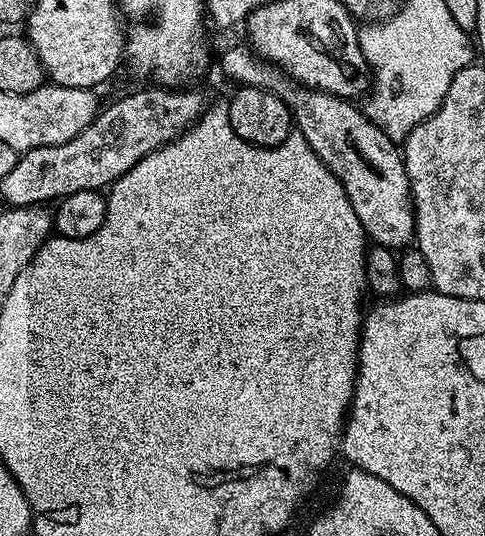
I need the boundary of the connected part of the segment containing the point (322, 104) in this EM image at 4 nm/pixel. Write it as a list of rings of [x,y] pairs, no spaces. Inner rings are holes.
[[[242,45],[243,47],[231,47],[223,55],[223,71],[231,79],[236,79],[236,84],[245,87],[260,87],[266,91],[272,91],[277,97],[281,97],[281,101],[285,101],[285,105],[291,110],[293,116],[294,126],[297,128],[298,134],[305,137],[305,141],[309,141],[309,145],[313,149],[313,153],[317,153],[317,157],[321,157],[321,161],[333,173],[333,177],[337,177],[337,181],[341,181],[341,185],[345,189],[345,193],[349,197],[349,205],[353,205],[353,213],[357,213],[357,221],[361,221],[363,232],[367,234],[368,240],[372,244],[381,247],[390,247],[392,249],[407,249],[415,243],[415,208],[411,201],[411,182],[407,176],[407,170],[403,164],[403,152],[397,146],[396,140],[391,139],[386,133],[377,125],[373,125],[373,121],[369,121],[369,117],[363,114],[362,110],[352,100],[342,99],[336,95],[330,95],[324,91],[315,91],[311,87],[304,87],[303,84],[298,83],[296,79],[292,79],[290,75],[286,75],[280,71],[274,63],[268,63],[267,60],[259,58],[250,46]]]

